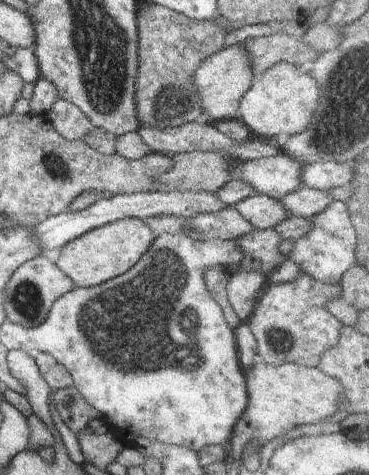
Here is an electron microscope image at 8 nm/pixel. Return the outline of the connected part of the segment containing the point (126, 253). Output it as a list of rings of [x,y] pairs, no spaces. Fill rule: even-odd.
[[[124,218],[104,224],[69,241],[55,264],[74,282],[76,288],[99,286],[126,273],[148,251],[156,239],[148,224],[138,218]]]

